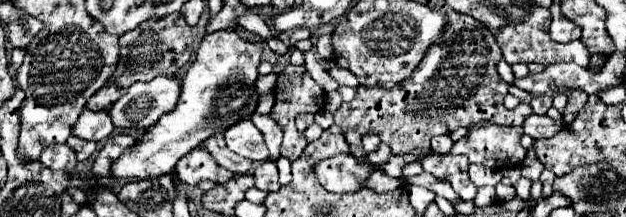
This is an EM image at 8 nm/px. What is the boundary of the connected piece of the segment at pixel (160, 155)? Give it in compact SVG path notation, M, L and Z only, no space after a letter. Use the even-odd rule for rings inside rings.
M221 29L205 35L197 51L197 59L185 73L185 83L181 85L181 97L177 107L169 115L163 115L153 125L153 129L143 135L141 143L137 143L133 151L127 151L117 163L113 163L113 177L161 177L173 171L175 163L185 153L195 149L201 139L223 133L229 123L253 115L259 101L259 95L255 93L255 79L259 75L257 67L261 63L259 57L261 47L241 39L239 33L233 29Z

